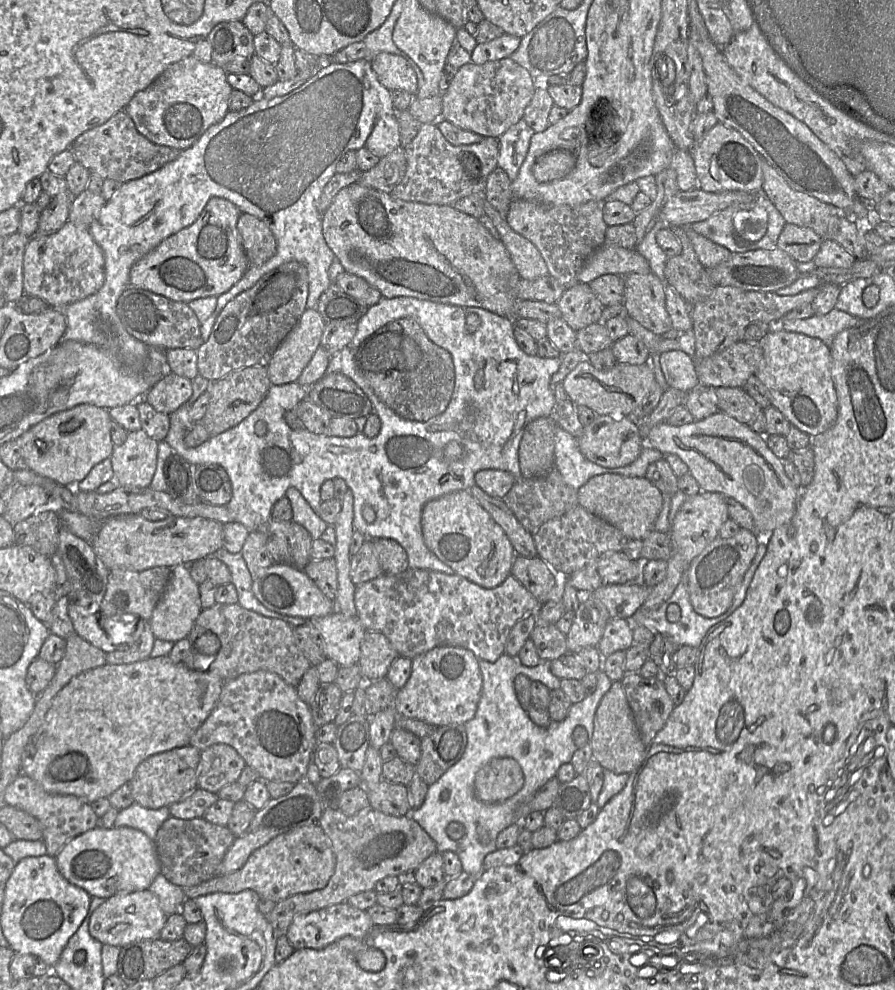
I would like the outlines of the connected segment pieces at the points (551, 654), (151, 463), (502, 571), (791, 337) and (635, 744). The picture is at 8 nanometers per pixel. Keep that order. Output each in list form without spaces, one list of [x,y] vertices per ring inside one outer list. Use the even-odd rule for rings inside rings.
[[[536,625],[530,639],[542,662],[551,662],[568,653],[566,635],[556,625]]]
[[[139,429],[128,432],[124,443],[114,447],[110,459],[118,486],[150,486],[156,468],[158,443]]]
[[[459,490],[425,504],[421,516],[426,546],[454,573],[487,589],[502,584],[511,574],[516,557],[503,529],[468,490]]]
[[[772,328],[760,343],[763,358],[755,375],[769,391],[772,406],[812,439],[828,430],[838,414],[830,348],[819,338],[781,328]]]
[[[612,682],[611,688],[597,707],[590,745],[593,760],[597,761],[604,770],[616,775],[631,774],[644,758],[647,746],[640,738],[621,682]]]

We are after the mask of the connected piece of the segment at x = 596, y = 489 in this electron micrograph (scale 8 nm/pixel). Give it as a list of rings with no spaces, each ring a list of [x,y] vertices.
[[[605,473],[590,478],[578,491],[579,505],[620,530],[629,540],[643,540],[654,531],[661,512],[663,495],[645,477]]]

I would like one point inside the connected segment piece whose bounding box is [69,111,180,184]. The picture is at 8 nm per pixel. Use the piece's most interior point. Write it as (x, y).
(115, 150)

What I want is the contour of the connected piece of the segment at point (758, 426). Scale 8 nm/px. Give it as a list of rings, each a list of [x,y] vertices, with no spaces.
[[[741,387],[715,388],[720,411],[745,424],[758,434],[766,435],[764,409]]]

